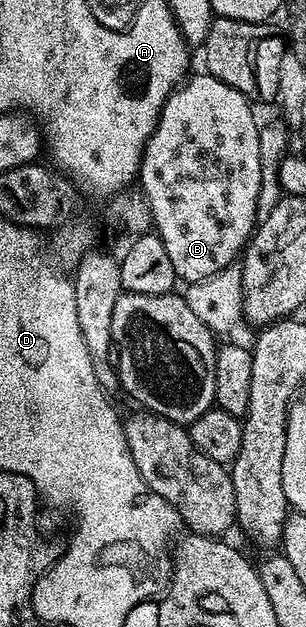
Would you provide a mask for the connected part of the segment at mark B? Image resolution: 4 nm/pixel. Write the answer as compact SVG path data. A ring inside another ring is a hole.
M191 76L162 106L156 128L140 159L138 173L138 188L148 200L155 235L159 236L162 246L166 246L177 281L185 285L210 278L210 274L218 274L218 270L237 263L258 224L256 203L262 186L258 154L261 125L256 124L248 97L213 76Z

